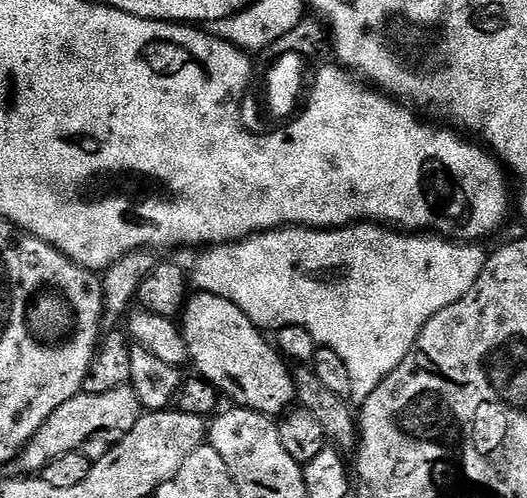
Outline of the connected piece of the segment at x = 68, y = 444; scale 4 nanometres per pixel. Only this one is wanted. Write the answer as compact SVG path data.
M130 386L108 390L106 394L89 394L83 392L78 396L69 398L65 406L57 406L53 414L33 434L33 438L23 447L17 457L20 473L39 474L53 458L61 458L61 454L73 454L80 452L91 459L92 462L101 457L114 446L118 440L125 438L133 426L137 426L140 415L143 412L141 402L137 394Z

